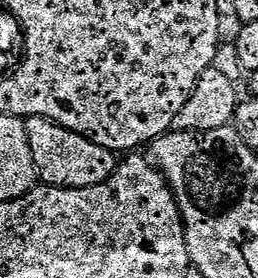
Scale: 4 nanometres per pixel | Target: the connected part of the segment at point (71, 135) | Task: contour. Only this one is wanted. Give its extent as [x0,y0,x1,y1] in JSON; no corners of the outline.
[25,116,119,188]

